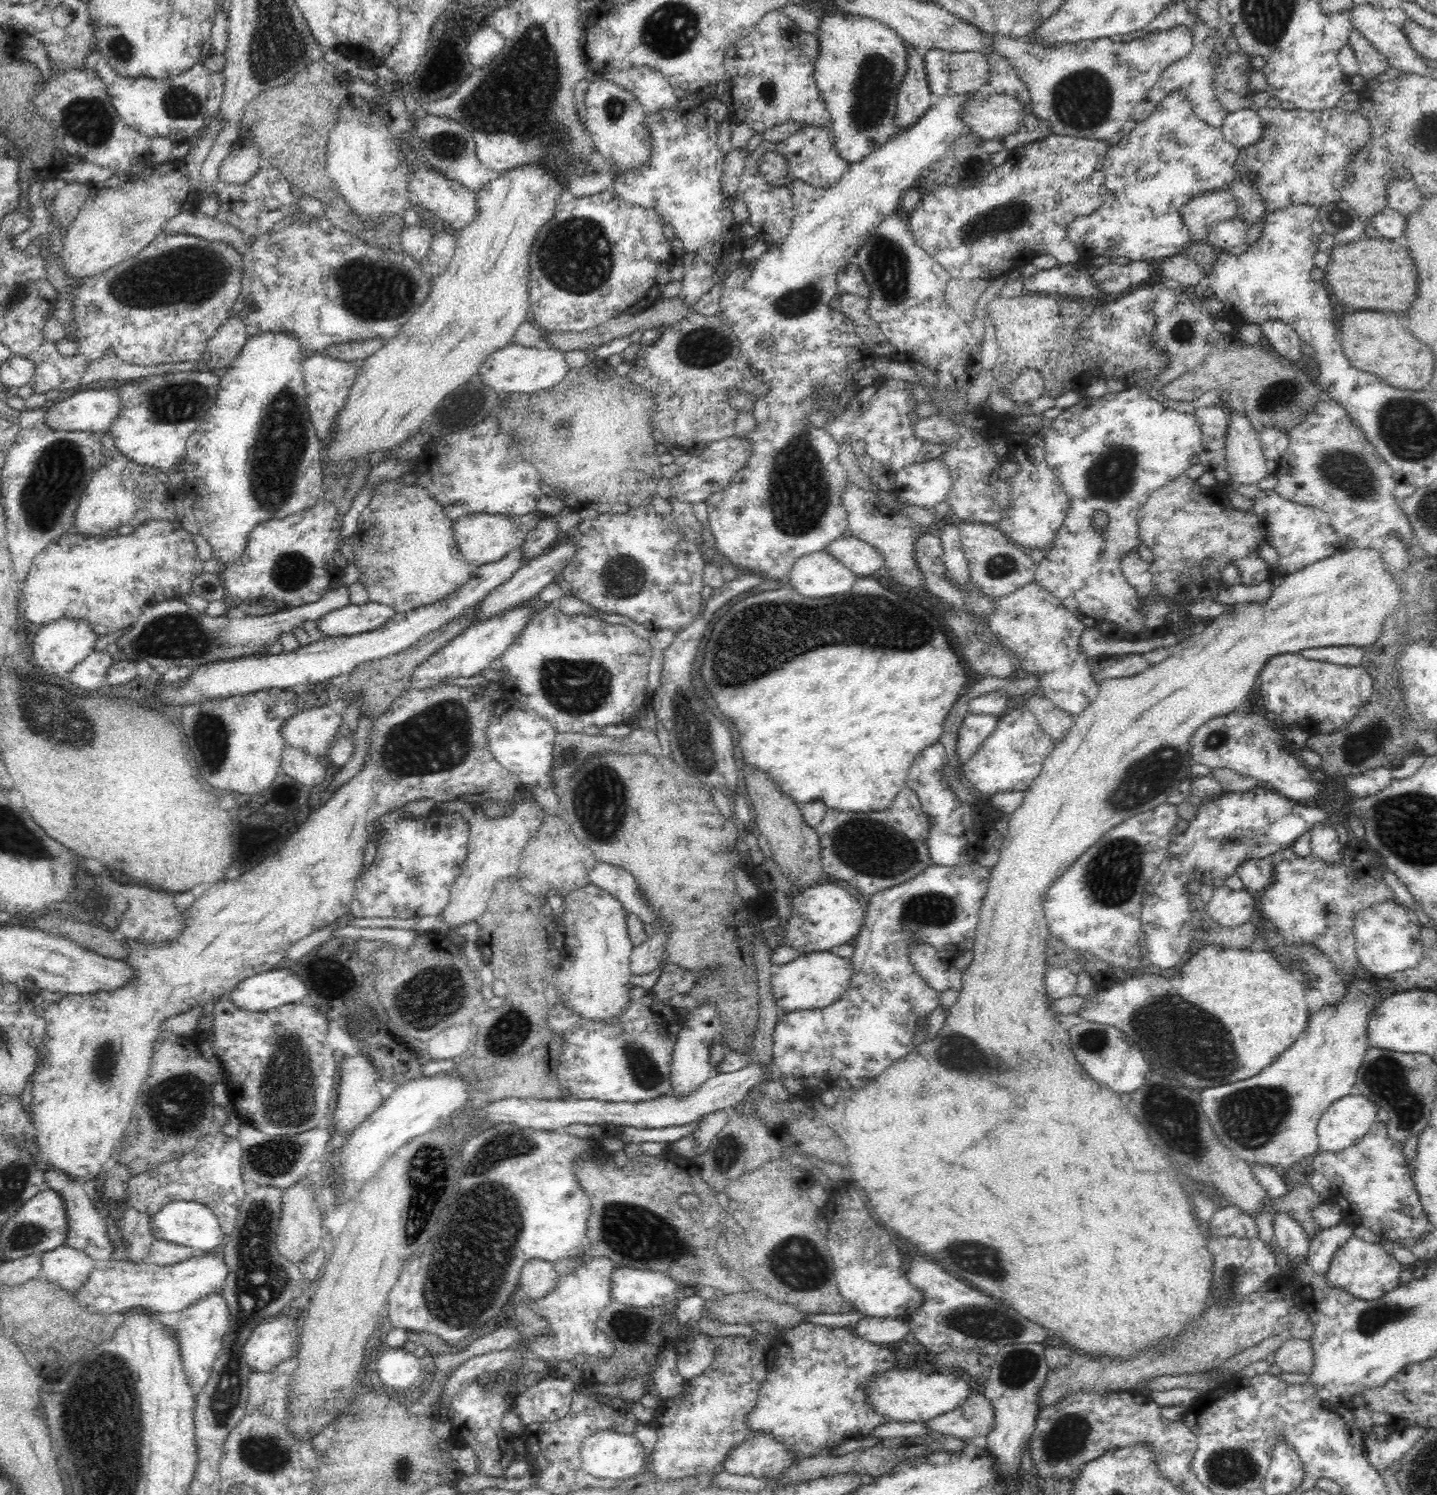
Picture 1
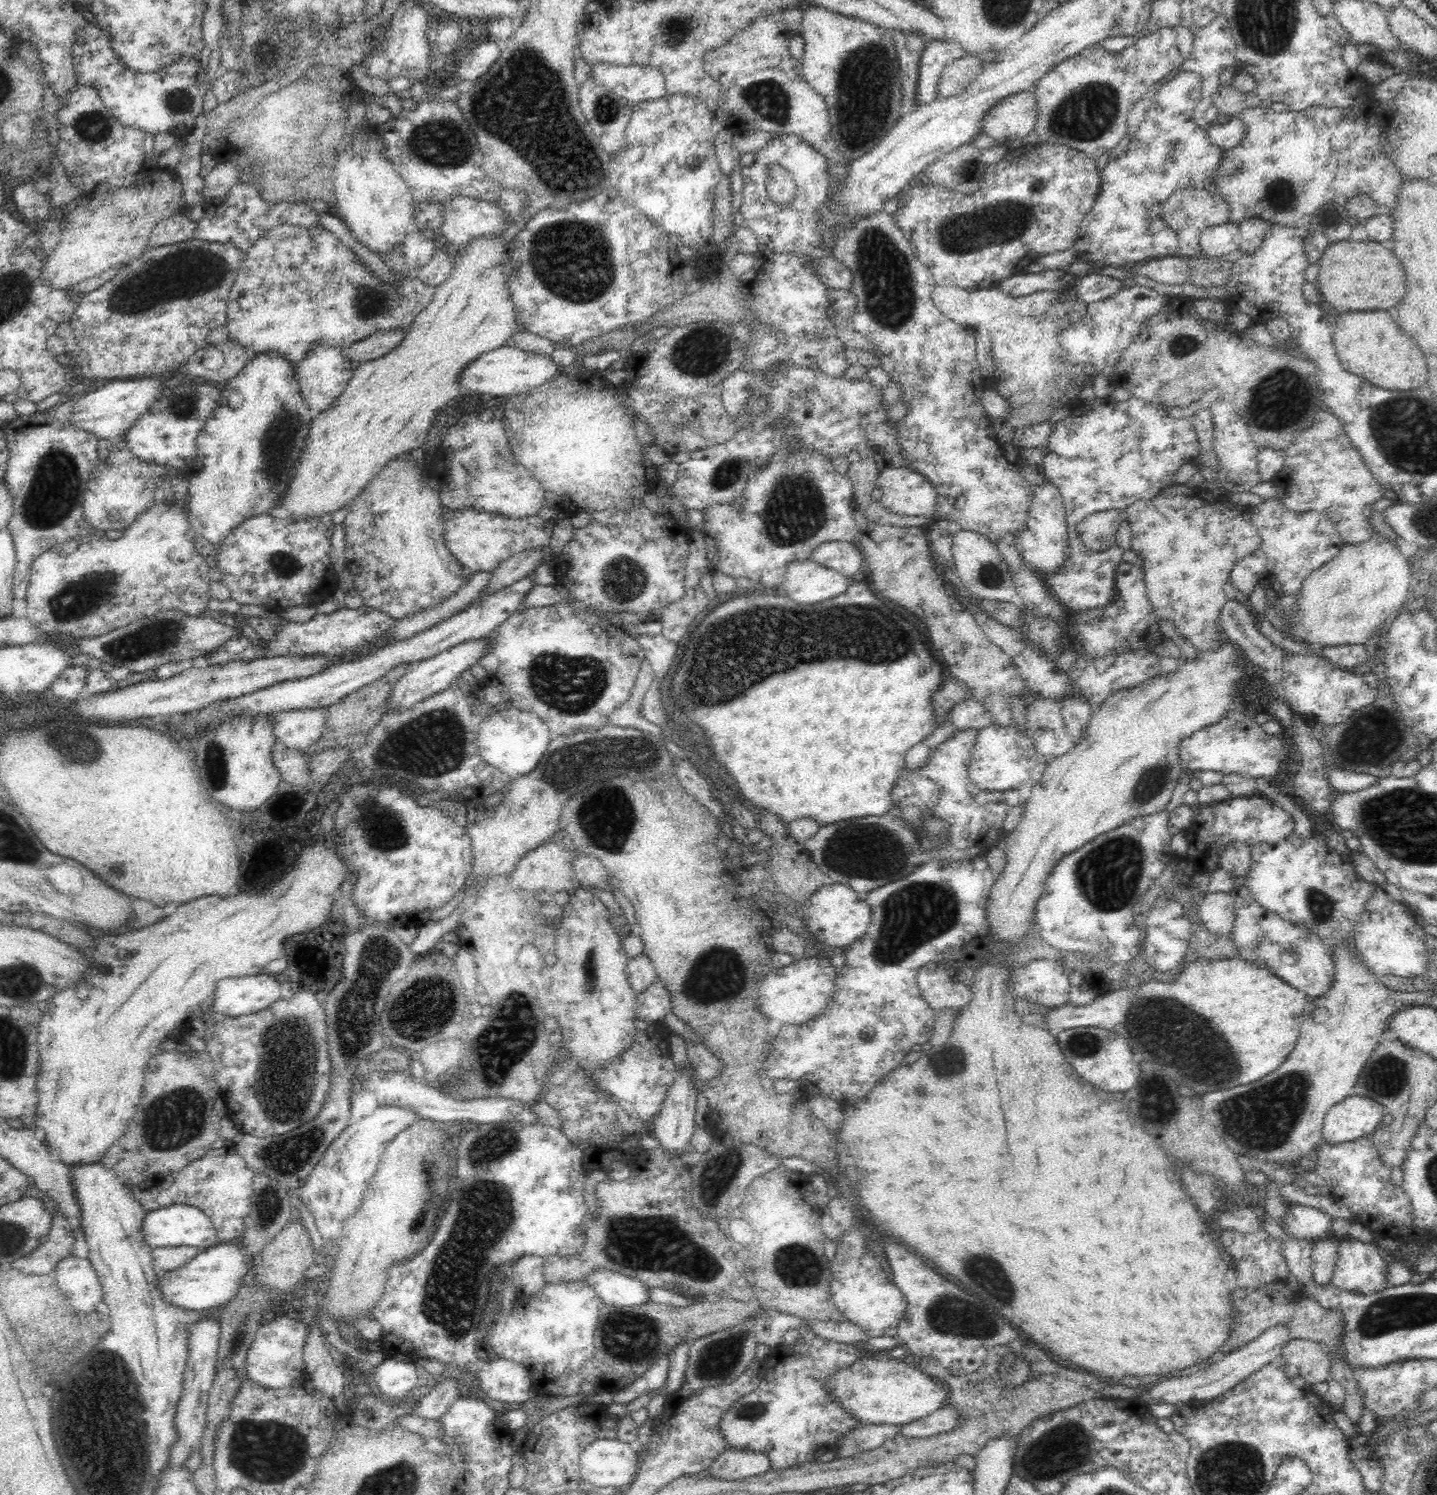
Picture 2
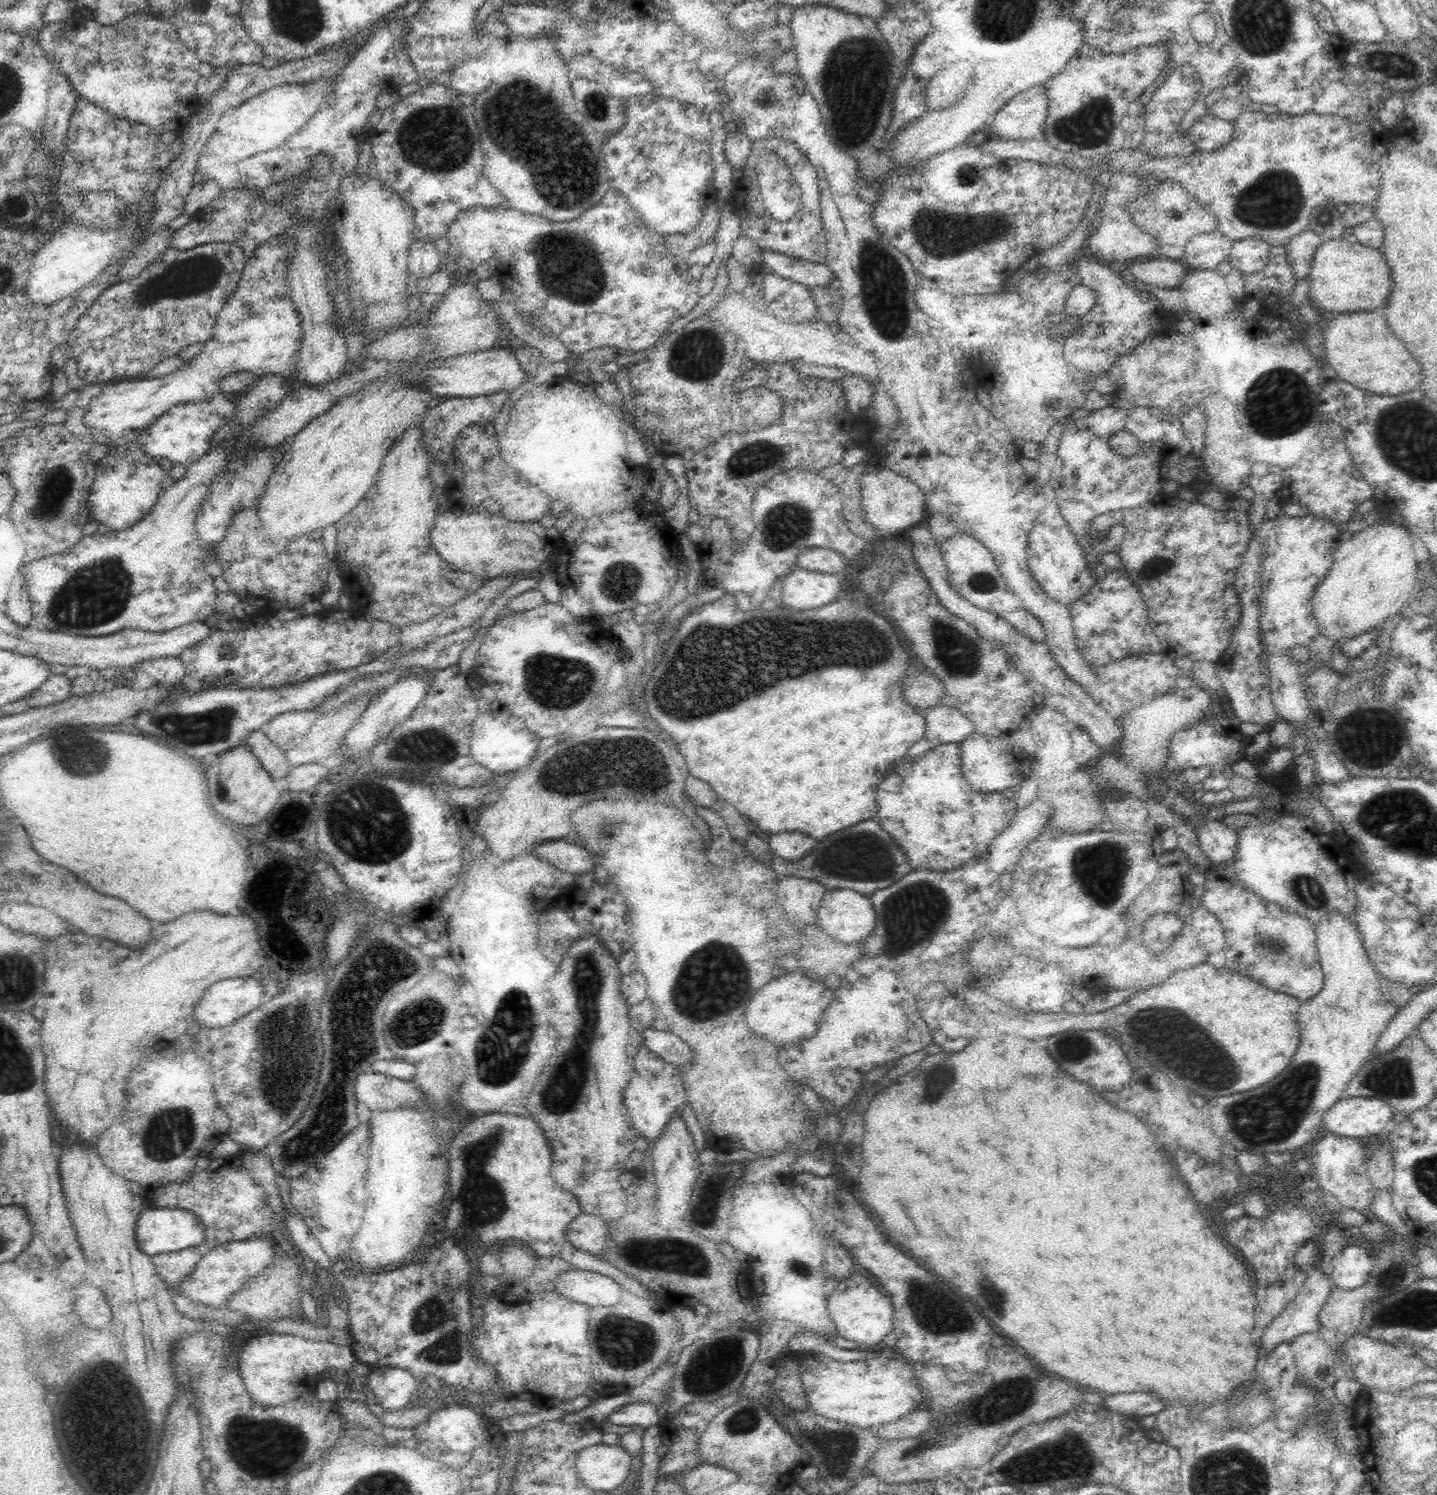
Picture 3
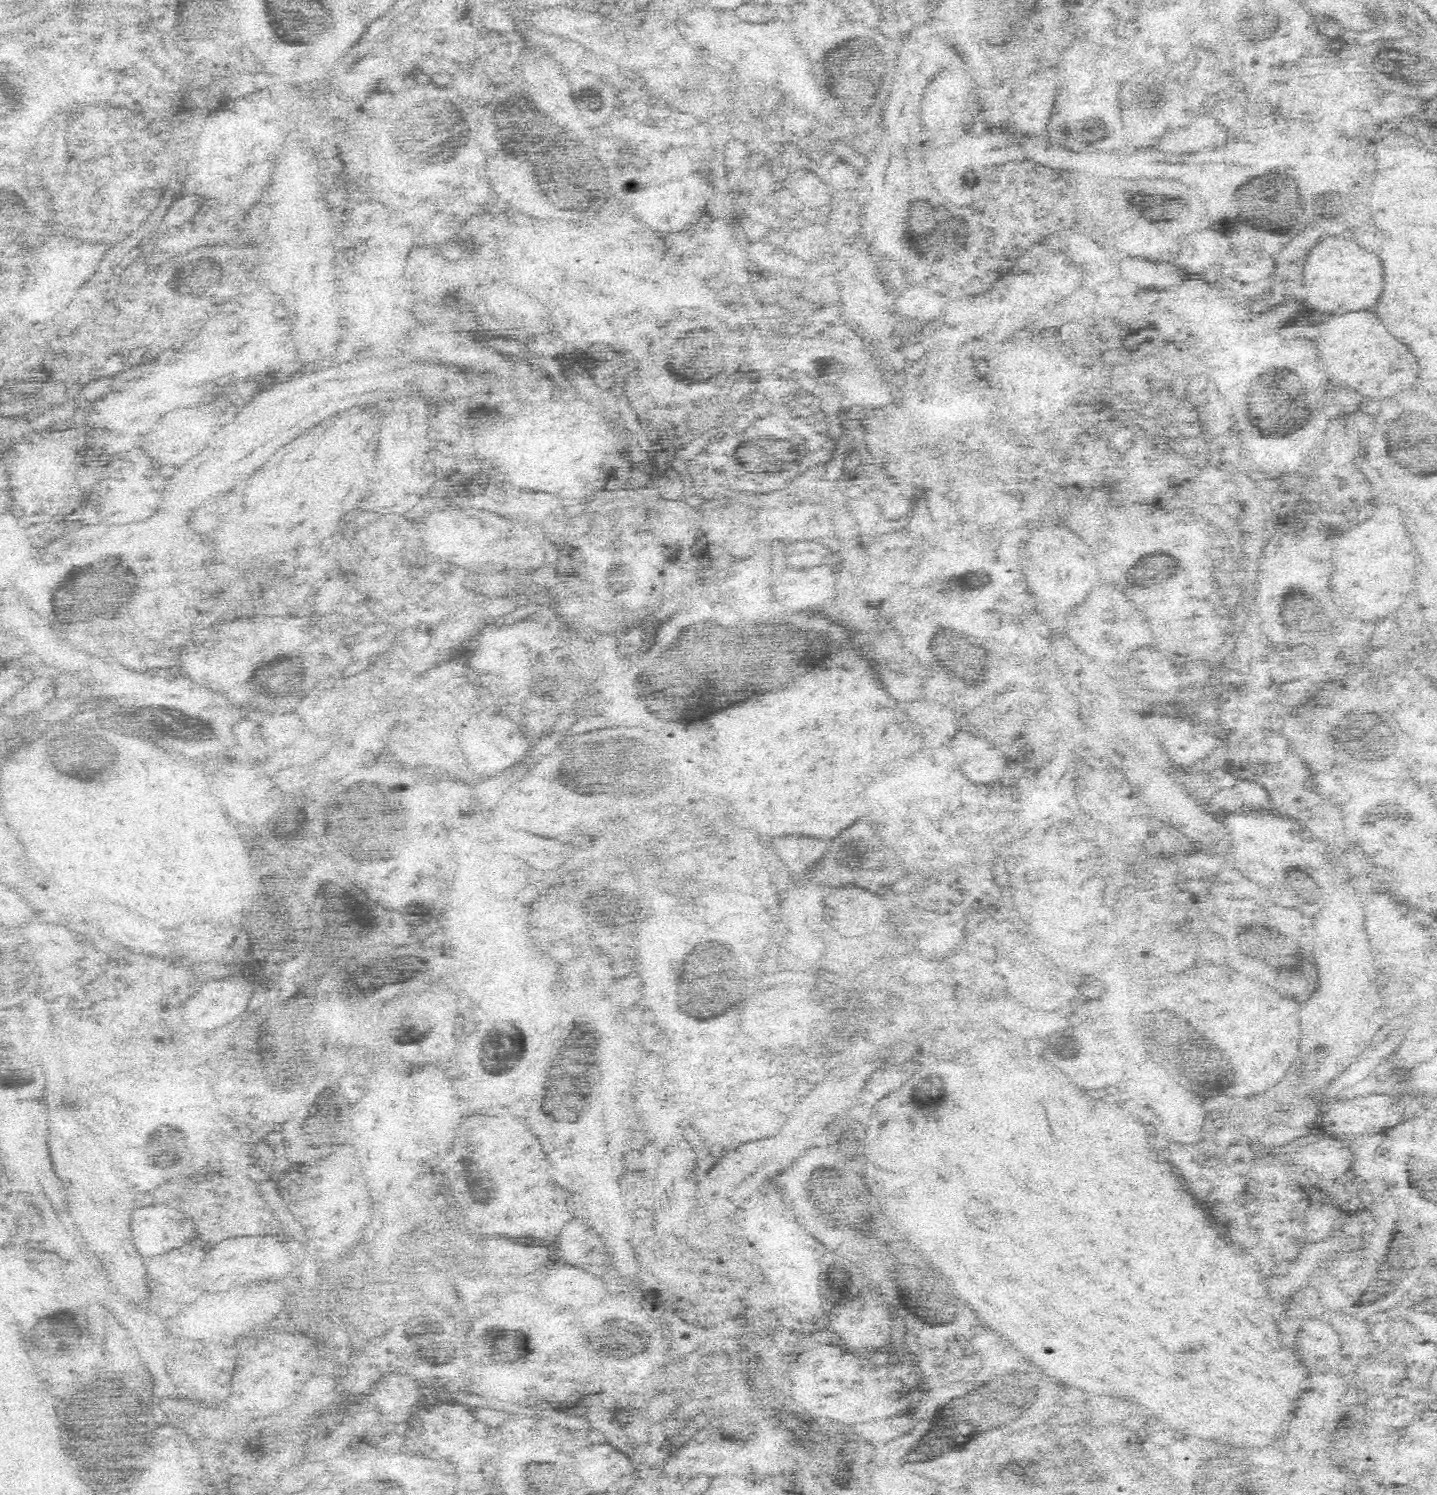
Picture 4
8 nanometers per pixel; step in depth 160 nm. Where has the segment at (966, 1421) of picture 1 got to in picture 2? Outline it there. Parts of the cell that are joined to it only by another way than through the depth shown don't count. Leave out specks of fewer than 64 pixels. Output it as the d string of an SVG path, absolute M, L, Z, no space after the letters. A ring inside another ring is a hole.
M946 1405L934 1414L920 1420L904 1424L899 1434L907 1437L929 1437L954 1430L958 1426L958 1413L953 1406Z

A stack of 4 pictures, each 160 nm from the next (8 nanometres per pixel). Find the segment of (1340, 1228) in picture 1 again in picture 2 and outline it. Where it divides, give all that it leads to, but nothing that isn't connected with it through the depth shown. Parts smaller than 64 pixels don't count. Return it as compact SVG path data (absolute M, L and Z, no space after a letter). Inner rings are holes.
M1340 1228L1328 1237L1312 1241L1310 1265L1316 1285L1331 1284L1340 1241L1342 1241Z

